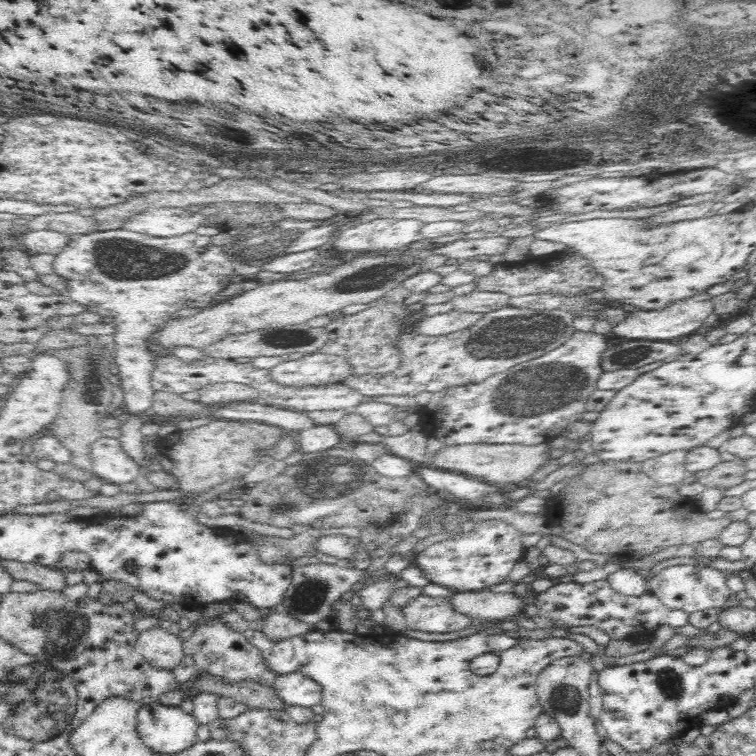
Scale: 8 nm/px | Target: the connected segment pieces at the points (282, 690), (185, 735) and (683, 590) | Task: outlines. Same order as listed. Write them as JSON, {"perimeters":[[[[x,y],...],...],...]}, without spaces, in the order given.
{"perimeters":[[[[301,673],[278,675],[273,688],[286,706],[309,708],[323,700],[322,687]]],[[[155,703],[137,711],[138,735],[156,754],[179,754],[196,743],[198,724],[177,706]]],[[[674,565],[665,567],[660,572],[646,580],[646,588],[656,595],[662,604],[672,610],[682,609],[689,615],[692,612],[720,608],[728,602],[732,592],[726,585],[725,573],[709,566]]]]}

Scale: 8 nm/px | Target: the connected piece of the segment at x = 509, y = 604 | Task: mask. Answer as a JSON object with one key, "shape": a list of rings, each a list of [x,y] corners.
{"shape":[[[490,590],[453,592],[449,596],[453,609],[460,614],[480,620],[509,620],[523,612],[523,599],[512,593],[494,593]]]}

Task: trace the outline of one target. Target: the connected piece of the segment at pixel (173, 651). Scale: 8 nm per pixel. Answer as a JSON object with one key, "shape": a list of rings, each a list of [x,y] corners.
{"shape":[[[155,626],[139,633],[135,646],[150,665],[172,672],[185,656],[182,643],[178,635]]]}

